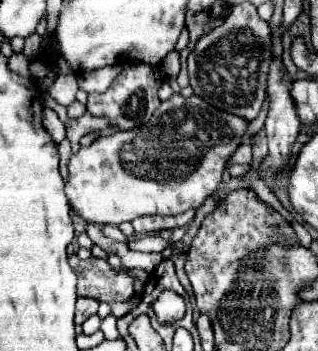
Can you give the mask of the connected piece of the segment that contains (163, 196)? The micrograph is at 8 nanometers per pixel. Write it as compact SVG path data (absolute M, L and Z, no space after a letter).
M174 93L154 111L148 123L130 131L112 133L110 137L100 137L90 147L80 147L78 153L70 155L68 181L66 181L66 197L70 201L70 207L86 223L100 223L100 225L104 223L120 225L122 221L132 221L142 215L156 215L156 213L178 215L188 209L198 209L204 203L204 199L218 189L224 165L234 155L246 125L248 121L242 121L240 117L234 117L226 111L208 105L198 95L184 99L182 95Z

